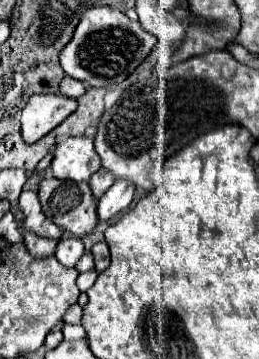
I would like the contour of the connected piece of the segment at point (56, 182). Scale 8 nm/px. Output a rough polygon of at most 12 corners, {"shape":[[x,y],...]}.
{"shape":[[44,177],[44,213],[76,237],[98,223],[86,183]]}

